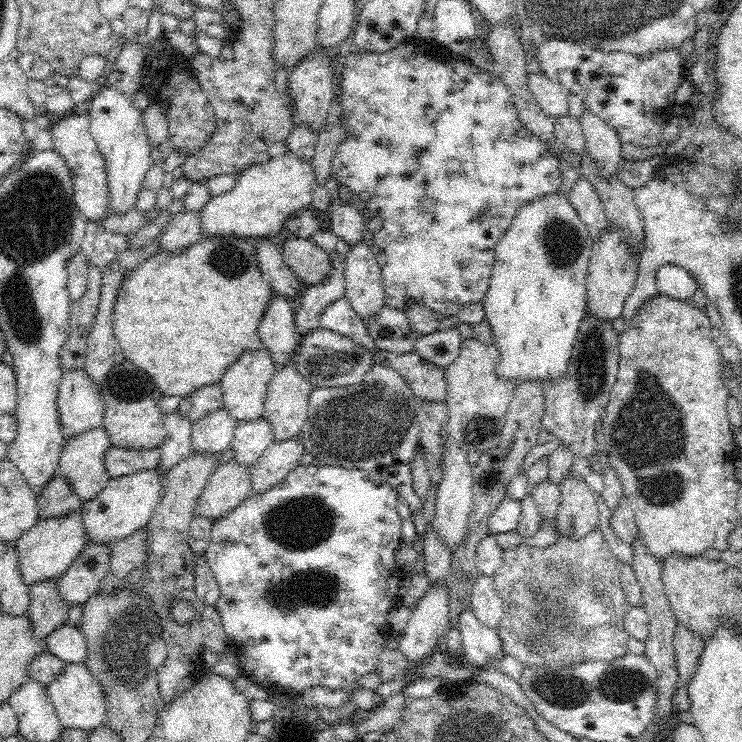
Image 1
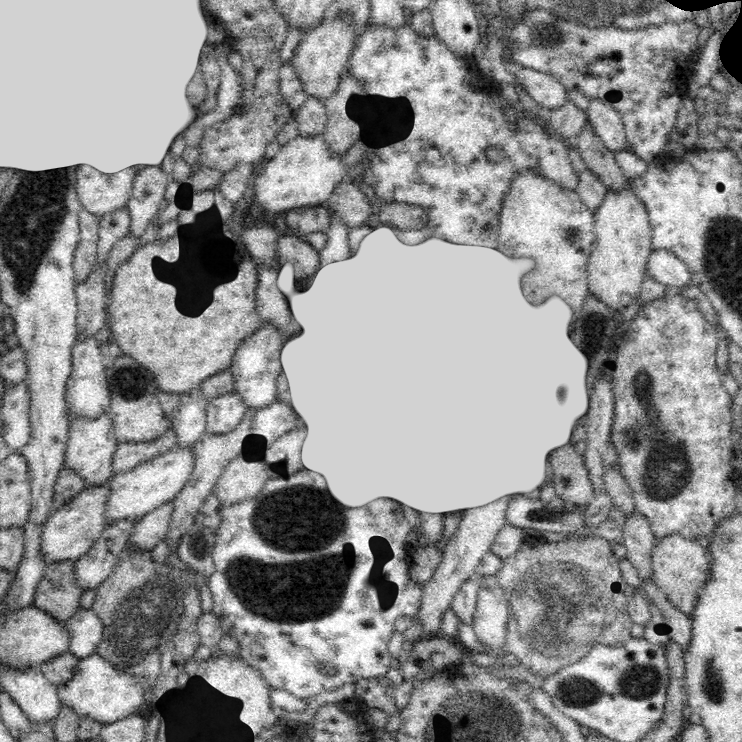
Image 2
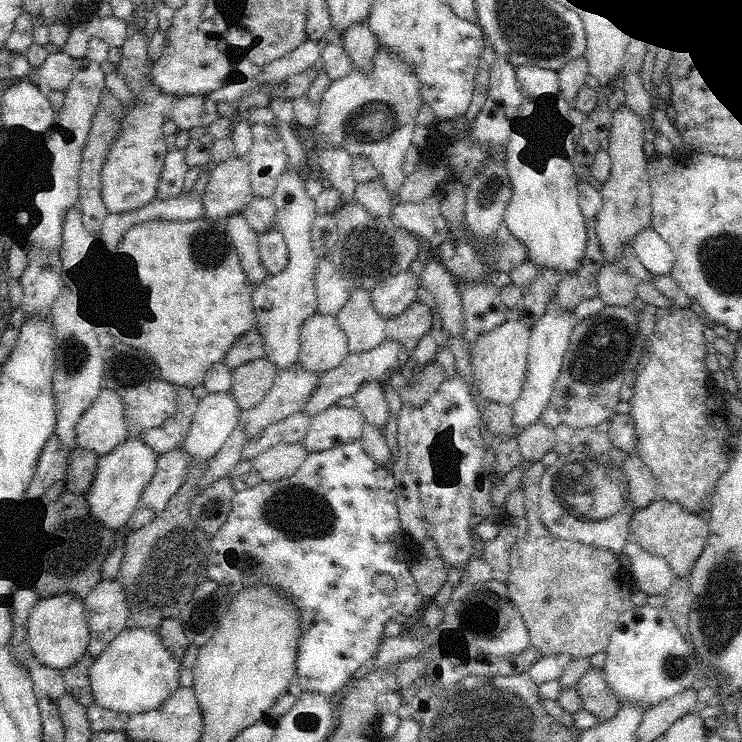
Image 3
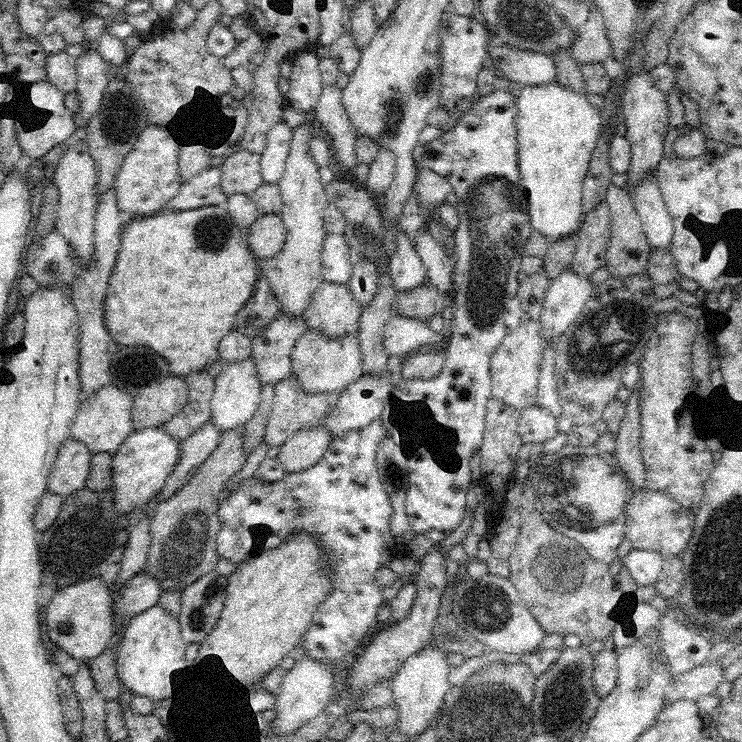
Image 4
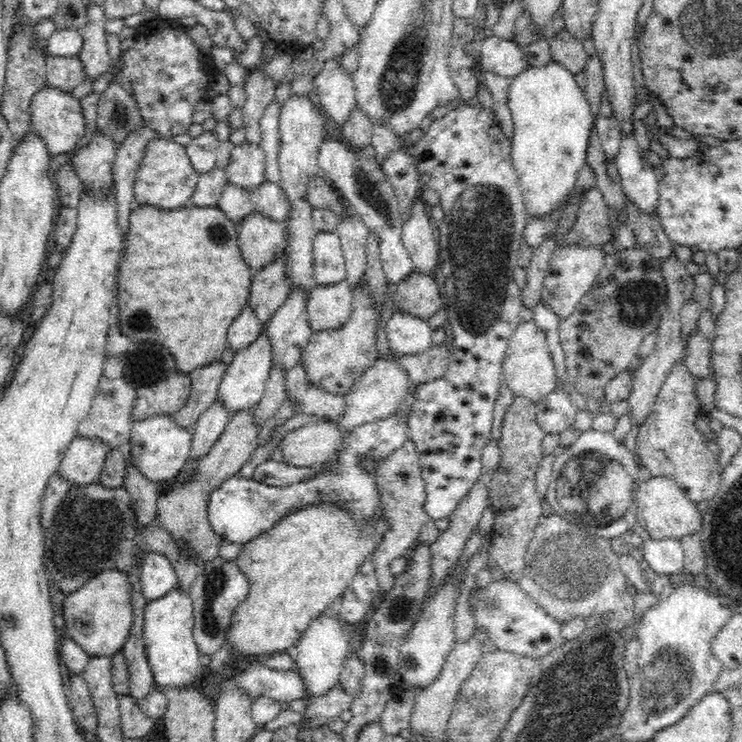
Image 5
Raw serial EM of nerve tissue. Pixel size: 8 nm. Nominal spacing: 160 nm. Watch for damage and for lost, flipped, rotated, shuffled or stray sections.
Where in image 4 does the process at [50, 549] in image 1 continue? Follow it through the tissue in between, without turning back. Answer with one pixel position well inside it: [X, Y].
[143, 465]

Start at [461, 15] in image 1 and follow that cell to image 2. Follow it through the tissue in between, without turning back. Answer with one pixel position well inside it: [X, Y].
[456, 22]

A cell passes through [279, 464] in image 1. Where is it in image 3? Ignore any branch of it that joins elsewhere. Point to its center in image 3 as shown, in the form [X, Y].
[337, 426]

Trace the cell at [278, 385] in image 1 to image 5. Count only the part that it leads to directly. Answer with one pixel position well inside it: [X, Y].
[328, 306]

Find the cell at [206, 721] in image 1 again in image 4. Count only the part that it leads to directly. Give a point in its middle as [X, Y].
[273, 594]

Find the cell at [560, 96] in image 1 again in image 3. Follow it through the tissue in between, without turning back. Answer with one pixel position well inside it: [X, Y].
[542, 83]

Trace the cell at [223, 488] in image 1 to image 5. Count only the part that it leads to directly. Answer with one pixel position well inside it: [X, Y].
[312, 444]

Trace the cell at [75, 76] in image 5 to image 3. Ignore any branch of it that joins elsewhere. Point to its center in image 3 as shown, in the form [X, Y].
[58, 69]

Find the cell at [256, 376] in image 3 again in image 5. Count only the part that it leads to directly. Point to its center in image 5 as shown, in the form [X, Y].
[289, 329]

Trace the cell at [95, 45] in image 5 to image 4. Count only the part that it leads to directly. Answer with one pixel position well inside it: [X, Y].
[93, 70]

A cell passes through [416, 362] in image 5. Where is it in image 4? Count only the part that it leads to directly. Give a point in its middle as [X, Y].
[415, 364]

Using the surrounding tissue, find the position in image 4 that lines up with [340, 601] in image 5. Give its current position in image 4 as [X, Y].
[340, 602]

